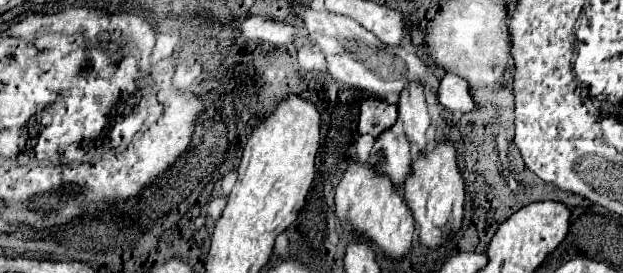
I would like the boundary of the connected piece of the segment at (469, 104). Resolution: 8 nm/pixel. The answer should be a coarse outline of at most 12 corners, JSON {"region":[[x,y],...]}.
{"region":[[445,73],[439,103],[451,111],[471,113],[477,103],[467,81]]}

